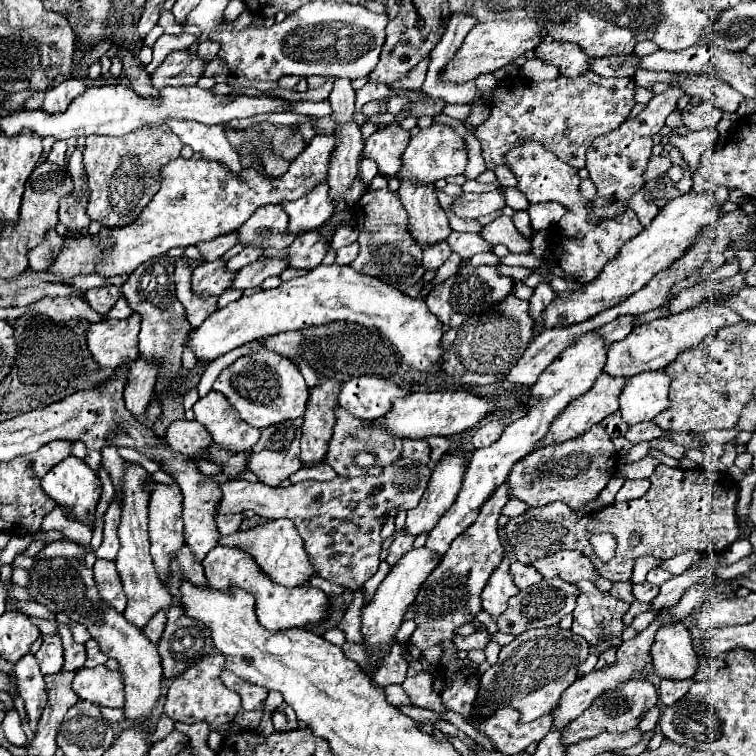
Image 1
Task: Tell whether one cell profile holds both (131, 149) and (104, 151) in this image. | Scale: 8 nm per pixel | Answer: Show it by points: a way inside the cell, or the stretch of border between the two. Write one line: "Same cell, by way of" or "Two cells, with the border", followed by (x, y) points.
Same cell, by way of (118, 149)

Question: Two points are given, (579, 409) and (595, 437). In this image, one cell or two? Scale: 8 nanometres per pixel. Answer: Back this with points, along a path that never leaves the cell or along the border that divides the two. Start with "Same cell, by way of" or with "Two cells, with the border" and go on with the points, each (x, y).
Two cells, with the border (533, 450), (539, 450), (546, 446), (557, 446), (570, 440), (578, 439), (586, 434), (590, 428), (600, 424)

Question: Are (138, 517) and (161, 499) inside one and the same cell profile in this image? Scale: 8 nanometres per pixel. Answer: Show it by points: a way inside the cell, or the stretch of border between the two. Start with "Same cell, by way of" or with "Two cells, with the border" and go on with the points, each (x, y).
Two cells, with the border (151, 491), (148, 506), (148, 532), (150, 539), (150, 554), (156, 572), (159, 574), (160, 580), (166, 584)

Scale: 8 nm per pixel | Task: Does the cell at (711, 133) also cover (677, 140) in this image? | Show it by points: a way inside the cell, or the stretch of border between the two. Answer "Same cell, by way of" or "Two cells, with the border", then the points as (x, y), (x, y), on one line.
Same cell, by way of (695, 139)

